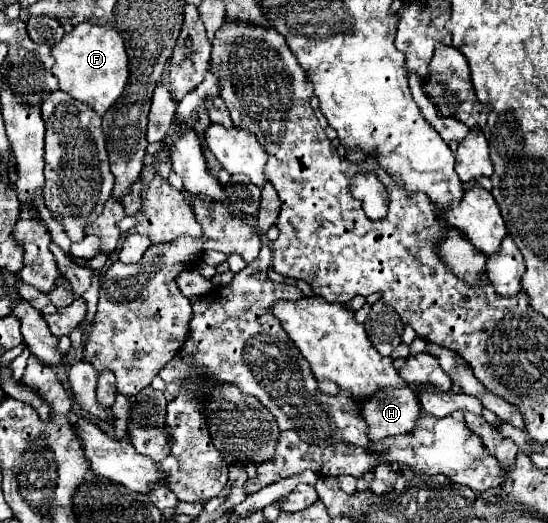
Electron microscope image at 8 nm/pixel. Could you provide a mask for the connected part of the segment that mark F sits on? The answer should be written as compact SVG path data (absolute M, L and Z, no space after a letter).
M88 21L74 25L74 29L52 47L52 57L56 61L52 73L58 79L58 87L70 93L76 101L88 103L98 115L104 115L120 97L130 75L122 37L114 27L108 25L96 25Z

